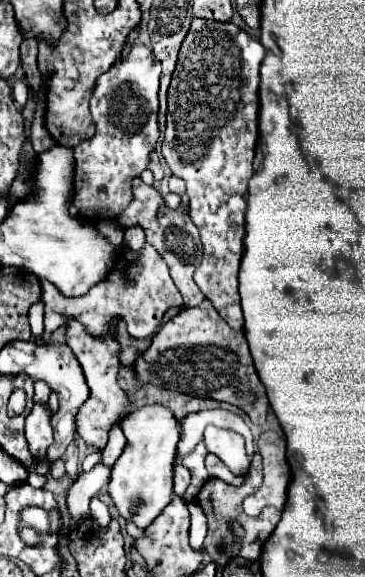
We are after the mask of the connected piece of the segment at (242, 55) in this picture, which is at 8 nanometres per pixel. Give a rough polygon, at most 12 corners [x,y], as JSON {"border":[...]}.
{"border":[[194,18],[162,154],[194,280],[242,330],[238,268],[264,46]]}

